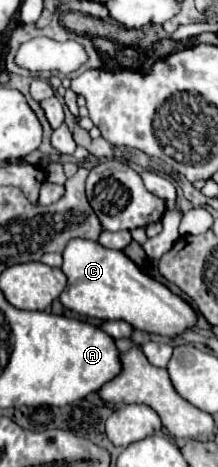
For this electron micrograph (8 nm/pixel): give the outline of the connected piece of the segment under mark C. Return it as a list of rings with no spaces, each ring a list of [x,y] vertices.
[[[71,239],[63,251],[61,269],[67,275],[67,287],[59,299],[67,309],[81,315],[103,321],[121,319],[139,331],[165,337],[179,337],[197,321],[193,309],[185,301],[181,301],[159,281],[145,275],[133,261],[125,257],[123,251],[105,249],[97,241]]]

